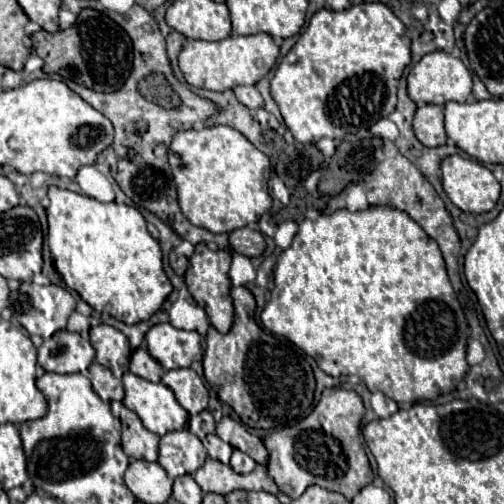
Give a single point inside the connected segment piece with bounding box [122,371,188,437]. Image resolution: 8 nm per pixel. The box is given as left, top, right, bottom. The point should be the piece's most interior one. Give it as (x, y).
(154, 403)

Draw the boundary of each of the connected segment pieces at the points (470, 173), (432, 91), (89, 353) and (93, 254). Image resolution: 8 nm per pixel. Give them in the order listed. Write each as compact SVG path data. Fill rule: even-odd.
M450 155L442 161L442 187L450 201L466 213L486 213L494 209L500 183L492 171L474 159Z
M432 51L424 55L408 73L406 77L408 83L408 95L412 101L424 101L424 103L434 103L434 105L444 105L448 101L458 101L464 103L468 95L472 93L472 75L466 69L466 65L458 59L452 57L450 53L444 51Z
M58 331L38 349L38 363L44 371L52 373L82 373L88 375L88 367L94 361L94 347L78 333Z
M58 187L48 189L48 199L48 247L54 259L54 267L62 275L66 287L76 291L92 309L108 313L126 325L148 321L162 307L164 299L172 291L172 285L162 269L160 245L146 231L146 221L140 211L128 205L100 203L92 197L84 197Z

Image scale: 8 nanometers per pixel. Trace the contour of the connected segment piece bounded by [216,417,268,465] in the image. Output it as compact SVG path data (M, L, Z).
M222 417L222 421L216 425L216 435L218 435L222 441L230 443L232 447L236 447L236 449L244 451L246 455L250 455L256 463L266 465L266 461L268 461L268 451L266 451L264 443L262 443L258 437L250 435L250 433L242 427L240 421L234 421L232 417Z

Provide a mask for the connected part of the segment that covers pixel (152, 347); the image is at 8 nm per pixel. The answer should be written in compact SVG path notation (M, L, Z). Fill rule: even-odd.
M158 323L146 333L148 353L168 371L190 367L200 353L202 337L196 331L182 331L170 323Z

